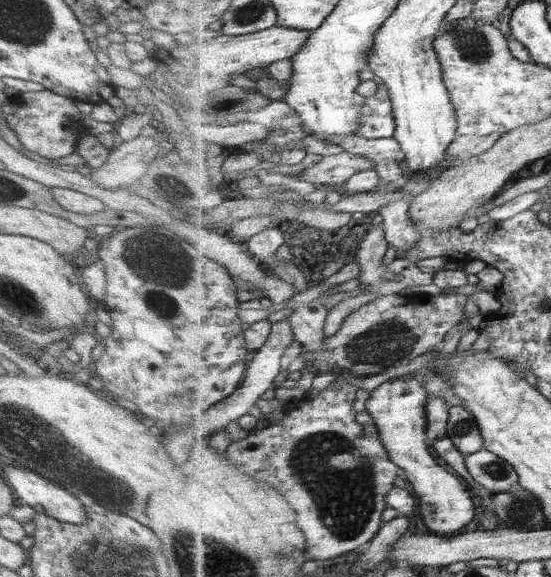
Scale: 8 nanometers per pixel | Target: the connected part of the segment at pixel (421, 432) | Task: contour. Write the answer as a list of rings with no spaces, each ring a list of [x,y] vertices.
[[[410,375],[388,380],[374,389],[366,399],[364,408],[374,417],[374,424],[391,456],[392,462],[406,473],[419,498],[419,515],[432,534],[460,534],[476,518],[476,506],[472,500],[472,490],[464,484],[459,474],[446,470],[432,456],[427,435],[427,400],[424,381]]]

